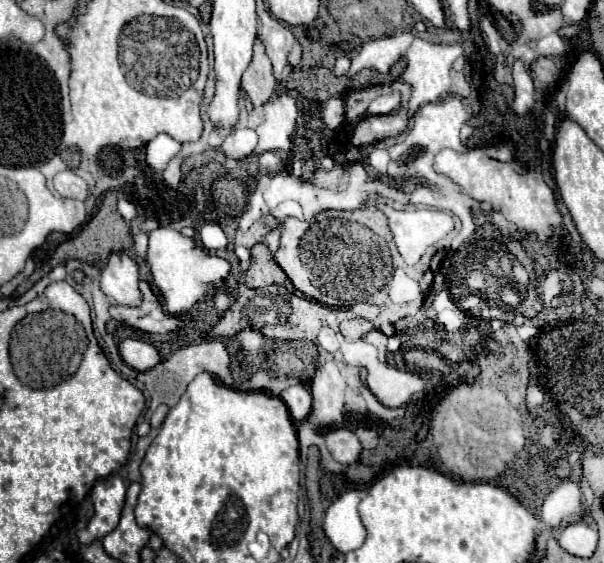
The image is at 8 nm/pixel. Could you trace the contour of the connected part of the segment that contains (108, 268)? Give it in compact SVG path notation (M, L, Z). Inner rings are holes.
M110 252L104 258L100 274L100 290L118 306L140 306L142 292L138 288L138 262L128 252Z

